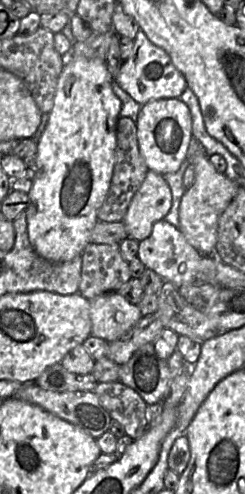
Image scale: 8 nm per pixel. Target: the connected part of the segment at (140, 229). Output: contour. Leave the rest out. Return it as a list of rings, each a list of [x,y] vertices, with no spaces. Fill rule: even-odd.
[[[148,171],[141,186],[131,199],[122,220],[129,238],[147,238],[154,224],[165,218],[172,206],[170,187],[163,175]]]

